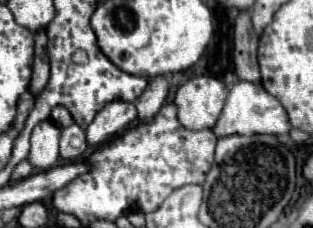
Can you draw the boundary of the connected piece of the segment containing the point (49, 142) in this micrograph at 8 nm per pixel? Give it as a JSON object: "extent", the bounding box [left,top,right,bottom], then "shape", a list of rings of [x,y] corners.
{"extent":[29,121,61,169],"shape":[[[41,121],[31,133],[29,163],[39,169],[49,169],[59,161],[59,135],[61,129],[53,121]]]}

